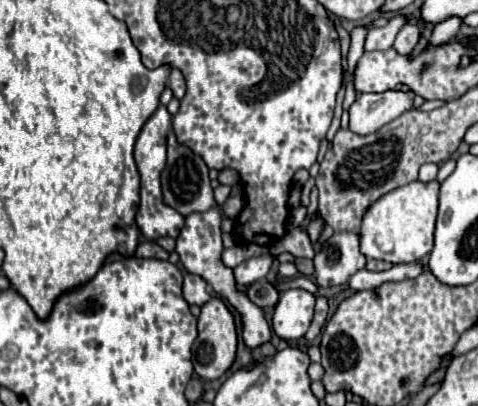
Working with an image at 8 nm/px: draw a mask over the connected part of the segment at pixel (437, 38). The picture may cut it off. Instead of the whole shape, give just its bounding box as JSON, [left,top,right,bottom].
[431,16,461,44]

